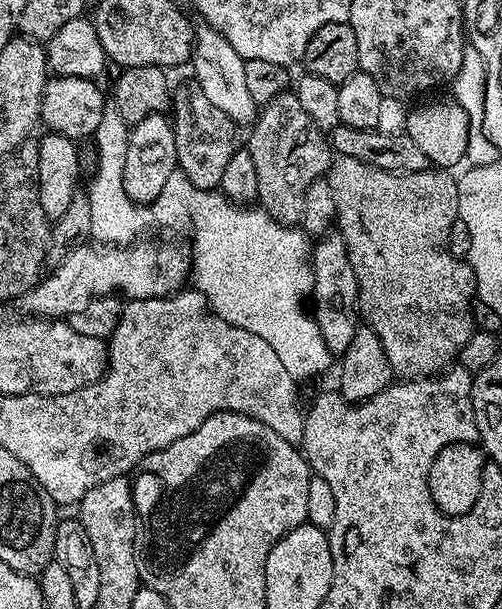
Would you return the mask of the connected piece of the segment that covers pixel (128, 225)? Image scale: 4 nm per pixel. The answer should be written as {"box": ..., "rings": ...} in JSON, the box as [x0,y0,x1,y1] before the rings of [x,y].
{"box":[88,107,332,383],"rings":[[[112,107],[106,108],[104,115],[100,119],[100,127],[96,127],[92,138],[94,149],[98,152],[98,166],[94,169],[94,178],[90,181],[90,190],[88,196],[90,198],[90,206],[92,207],[92,231],[91,238],[95,242],[111,247],[121,247],[129,245],[141,238],[149,229],[171,229],[174,233],[186,233],[190,228],[194,230],[190,233],[190,245],[192,250],[192,281],[199,293],[202,293],[208,299],[210,308],[214,313],[220,315],[220,319],[224,319],[232,327],[240,327],[244,331],[252,331],[252,335],[260,335],[260,339],[264,339],[264,343],[268,343],[276,351],[276,355],[280,358],[280,363],[284,363],[284,367],[288,371],[288,375],[292,375],[294,380],[302,383],[305,377],[314,377],[317,373],[322,373],[329,367],[332,361],[332,355],[328,351],[328,347],[324,343],[324,335],[320,335],[320,327],[315,323],[313,316],[308,312],[302,304],[307,304],[308,298],[311,296],[314,287],[314,272],[310,266],[310,254],[312,252],[311,242],[308,240],[306,233],[301,228],[293,225],[281,225],[276,219],[272,219],[272,215],[268,215],[266,210],[261,207],[247,207],[242,203],[235,203],[229,197],[220,191],[213,189],[197,189],[193,183],[184,176],[181,171],[175,172],[173,177],[168,179],[166,189],[160,191],[160,195],[155,201],[149,205],[139,205],[132,199],[128,199],[128,195],[124,191],[124,151],[126,150],[126,138],[128,136],[128,126],[124,119],[120,119],[120,115]]]}

